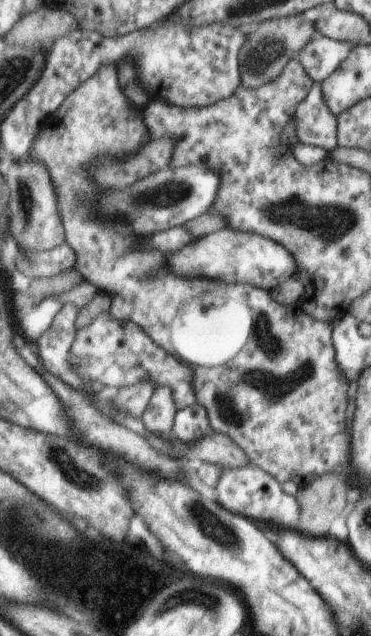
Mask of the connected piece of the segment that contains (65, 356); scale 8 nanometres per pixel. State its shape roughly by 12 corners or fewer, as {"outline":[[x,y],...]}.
{"outline":[[66,303],[38,341],[42,365],[68,383],[78,305]]}

